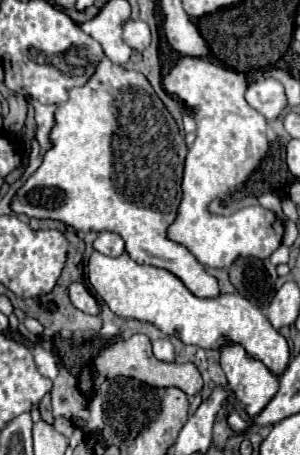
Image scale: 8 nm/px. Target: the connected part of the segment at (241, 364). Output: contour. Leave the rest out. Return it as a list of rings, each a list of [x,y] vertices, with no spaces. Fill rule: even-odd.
[[[226,342],[220,348],[220,366],[226,374],[228,388],[244,404],[248,416],[256,416],[278,392],[278,378],[236,342]]]

